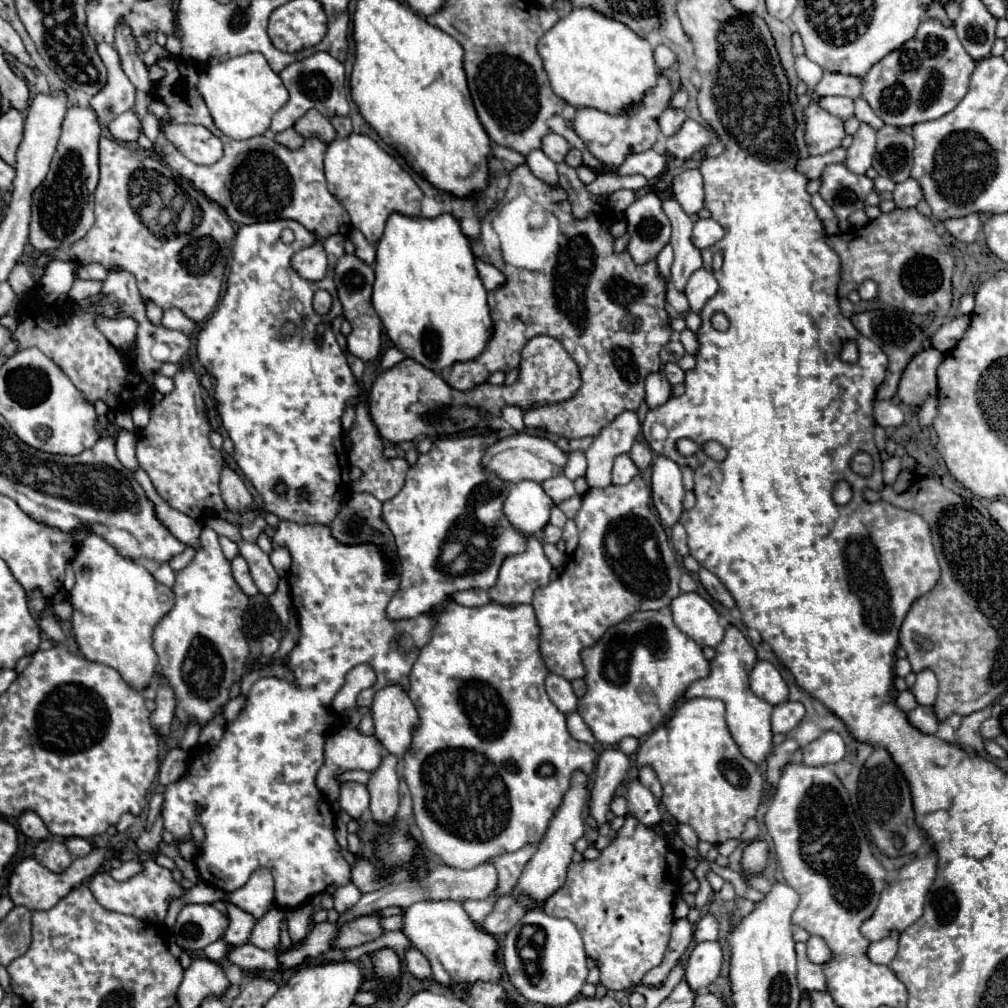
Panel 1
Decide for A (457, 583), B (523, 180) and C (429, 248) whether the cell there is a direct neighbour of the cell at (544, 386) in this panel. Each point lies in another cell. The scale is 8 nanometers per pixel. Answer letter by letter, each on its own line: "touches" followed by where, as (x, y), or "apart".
A: touches (447, 436)
B: touches (567, 353)
C: touches (421, 364)

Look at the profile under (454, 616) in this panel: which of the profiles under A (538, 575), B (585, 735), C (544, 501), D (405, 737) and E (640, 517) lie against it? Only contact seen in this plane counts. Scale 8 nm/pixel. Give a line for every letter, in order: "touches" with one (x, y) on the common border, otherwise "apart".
A: touches (510, 605)
B: touches (573, 736)
C: apart
D: touches (416, 727)
E: touches (539, 638)

